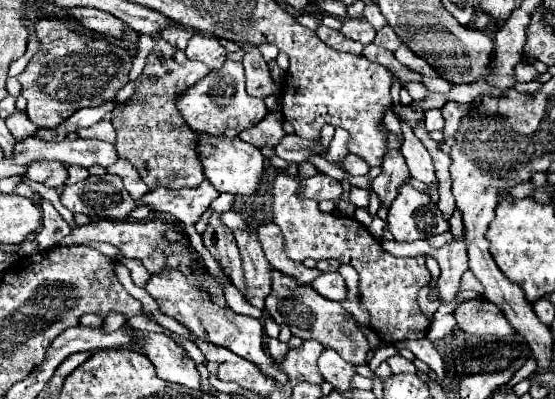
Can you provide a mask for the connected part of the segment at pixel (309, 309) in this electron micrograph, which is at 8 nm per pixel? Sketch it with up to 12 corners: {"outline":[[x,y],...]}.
{"outline":[[273,270],[265,310],[303,340],[365,364],[369,344],[339,302]]}

